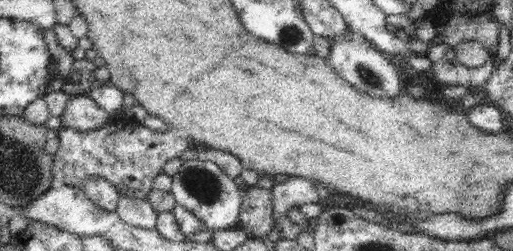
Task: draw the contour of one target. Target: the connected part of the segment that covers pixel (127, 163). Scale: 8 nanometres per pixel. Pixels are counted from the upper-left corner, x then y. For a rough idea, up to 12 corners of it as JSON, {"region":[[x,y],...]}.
{"region":[[119,118],[61,126],[55,181],[148,195],[189,138]]}

